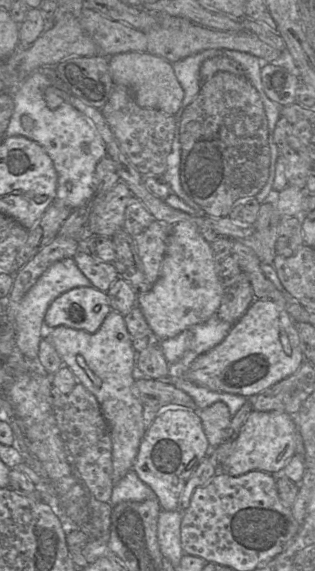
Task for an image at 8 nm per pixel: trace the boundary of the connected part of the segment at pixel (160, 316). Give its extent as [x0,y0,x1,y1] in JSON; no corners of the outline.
[136,221,225,340]

